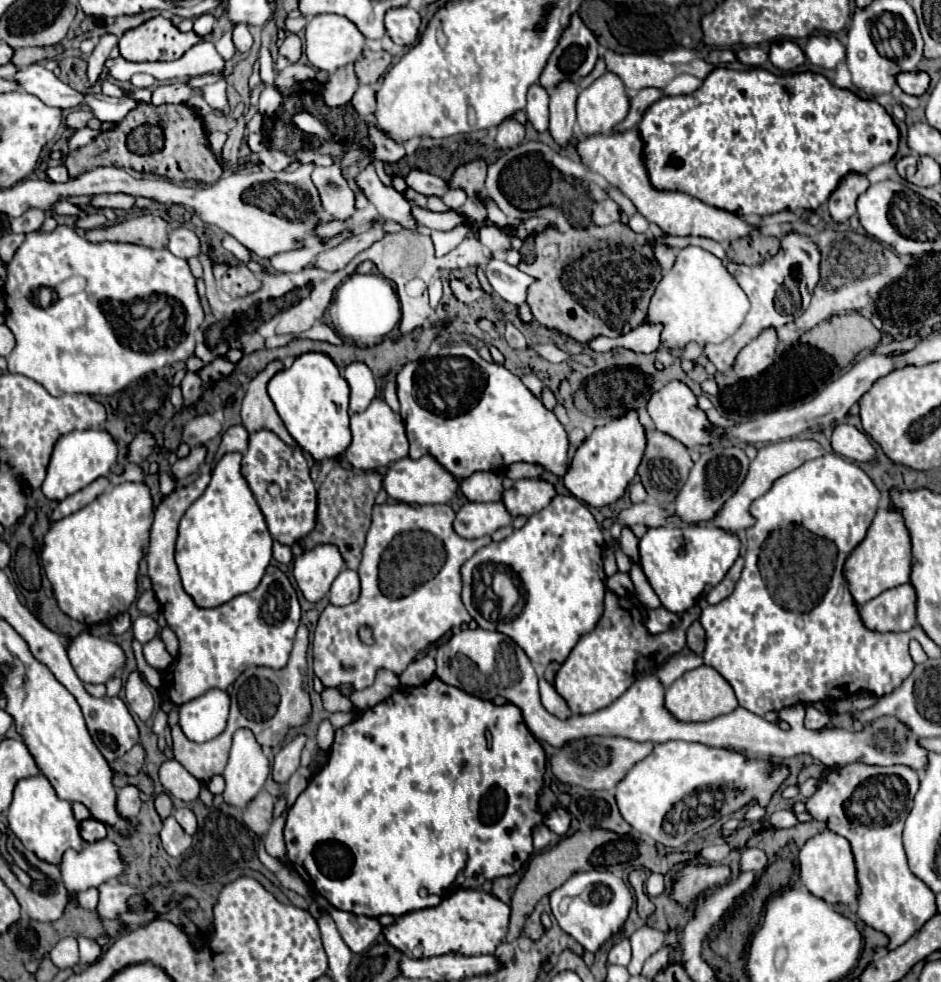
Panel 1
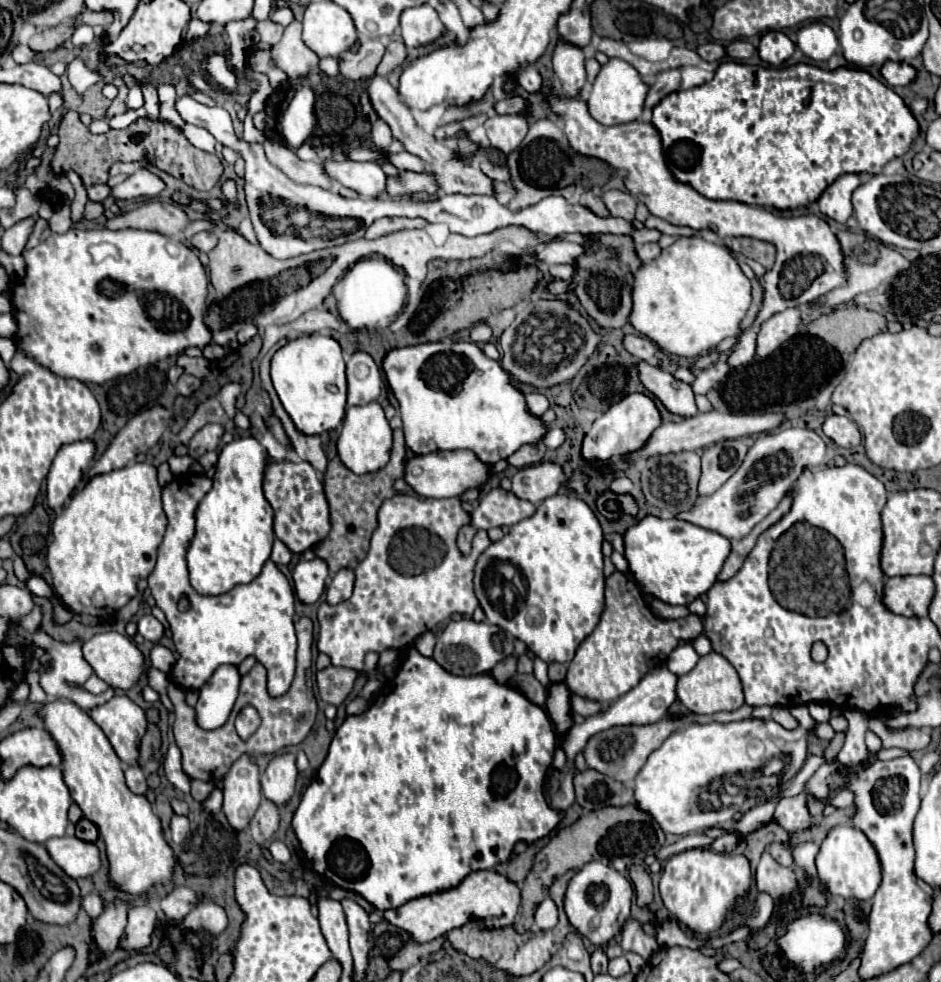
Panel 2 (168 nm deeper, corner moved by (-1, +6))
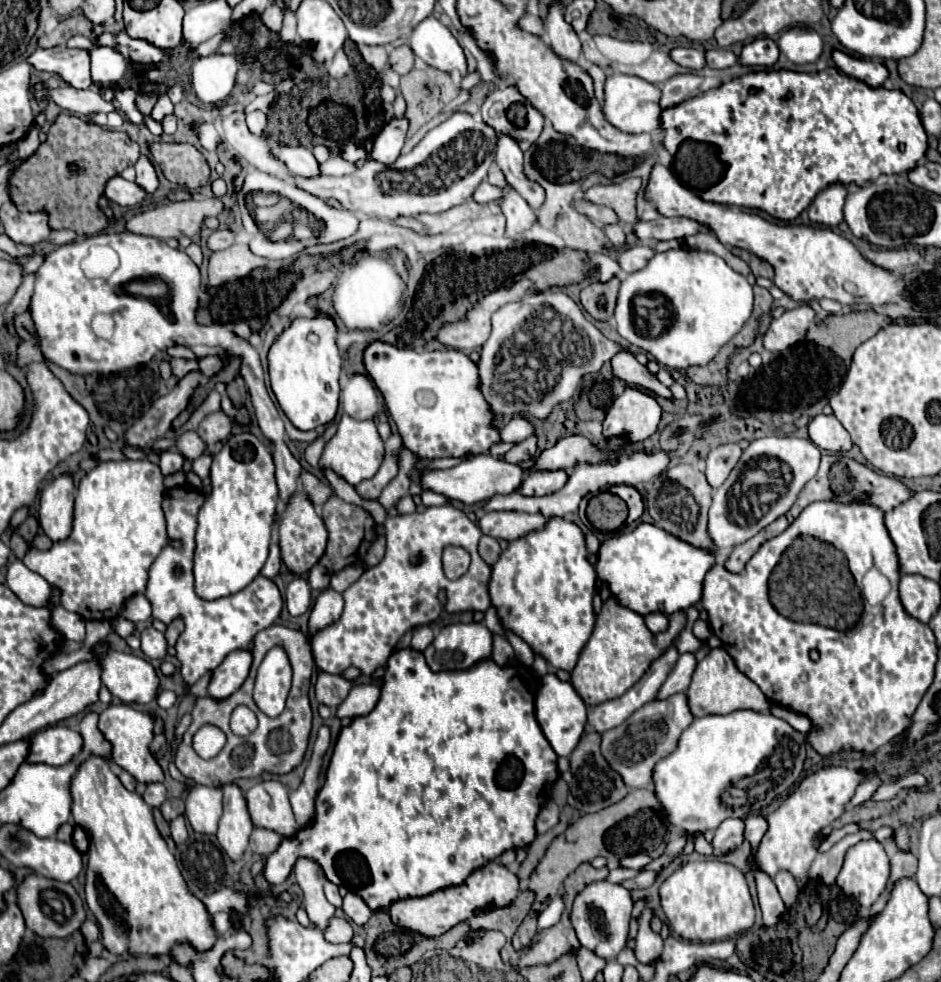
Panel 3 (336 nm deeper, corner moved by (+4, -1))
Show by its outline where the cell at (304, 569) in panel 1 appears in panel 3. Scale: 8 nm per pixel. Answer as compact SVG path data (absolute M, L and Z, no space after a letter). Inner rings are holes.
M293 578L285 592L285 604L291 616L301 616L311 606L311 586L305 578Z

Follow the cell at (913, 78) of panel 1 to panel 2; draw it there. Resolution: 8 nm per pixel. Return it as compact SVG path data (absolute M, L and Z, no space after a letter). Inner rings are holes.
M884 63L880 67L880 75L886 79L888 85L908 85L916 77L916 69L908 63Z

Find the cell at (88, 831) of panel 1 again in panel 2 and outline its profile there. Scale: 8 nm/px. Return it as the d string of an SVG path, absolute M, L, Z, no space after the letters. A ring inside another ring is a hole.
M80 819L78 821L78 825L76 825L76 837L78 839L82 839L82 841L96 841L98 839L98 829L96 829L96 825L94 823L90 823L88 819Z

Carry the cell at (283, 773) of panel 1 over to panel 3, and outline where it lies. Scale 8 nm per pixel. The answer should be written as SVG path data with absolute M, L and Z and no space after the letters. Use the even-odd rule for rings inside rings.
M263 780L245 794L253 826L275 830L281 836L293 836L297 822L289 804L287 788L279 780Z

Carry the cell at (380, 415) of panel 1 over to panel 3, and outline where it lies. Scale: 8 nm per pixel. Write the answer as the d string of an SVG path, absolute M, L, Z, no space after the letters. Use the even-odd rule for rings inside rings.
M343 414L337 424L337 434L327 442L327 446L323 450L321 466L335 470L343 480L357 486L361 480L373 478L373 474L379 470L383 458L385 458L385 444L377 432L375 422L373 420L355 420L347 414Z

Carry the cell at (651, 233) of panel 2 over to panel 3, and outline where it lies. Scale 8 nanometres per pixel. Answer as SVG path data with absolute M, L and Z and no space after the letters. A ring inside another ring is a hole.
M609 224L609 226L605 226L605 232L607 232L607 238L609 238L609 242L613 244L613 246L625 246L625 238L621 236L621 226L619 224Z

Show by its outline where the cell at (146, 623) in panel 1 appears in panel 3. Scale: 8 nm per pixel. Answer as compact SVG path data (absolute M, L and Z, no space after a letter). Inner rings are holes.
M145 628L141 632L141 652L147 658L163 658L167 654L167 642L163 632L155 628Z

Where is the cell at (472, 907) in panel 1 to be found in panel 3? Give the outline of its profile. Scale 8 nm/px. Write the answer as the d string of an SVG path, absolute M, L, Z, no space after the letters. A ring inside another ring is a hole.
M489 862L481 870L475 870L461 886L449 886L449 888L437 890L429 896L393 902L389 906L389 916L397 926L419 932L425 938L433 938L433 936L445 934L453 926L465 922L467 918L471 918L491 906L495 906L495 908L509 906L517 898L517 892L519 892L517 876L511 874L505 866L501 866L497 862Z

